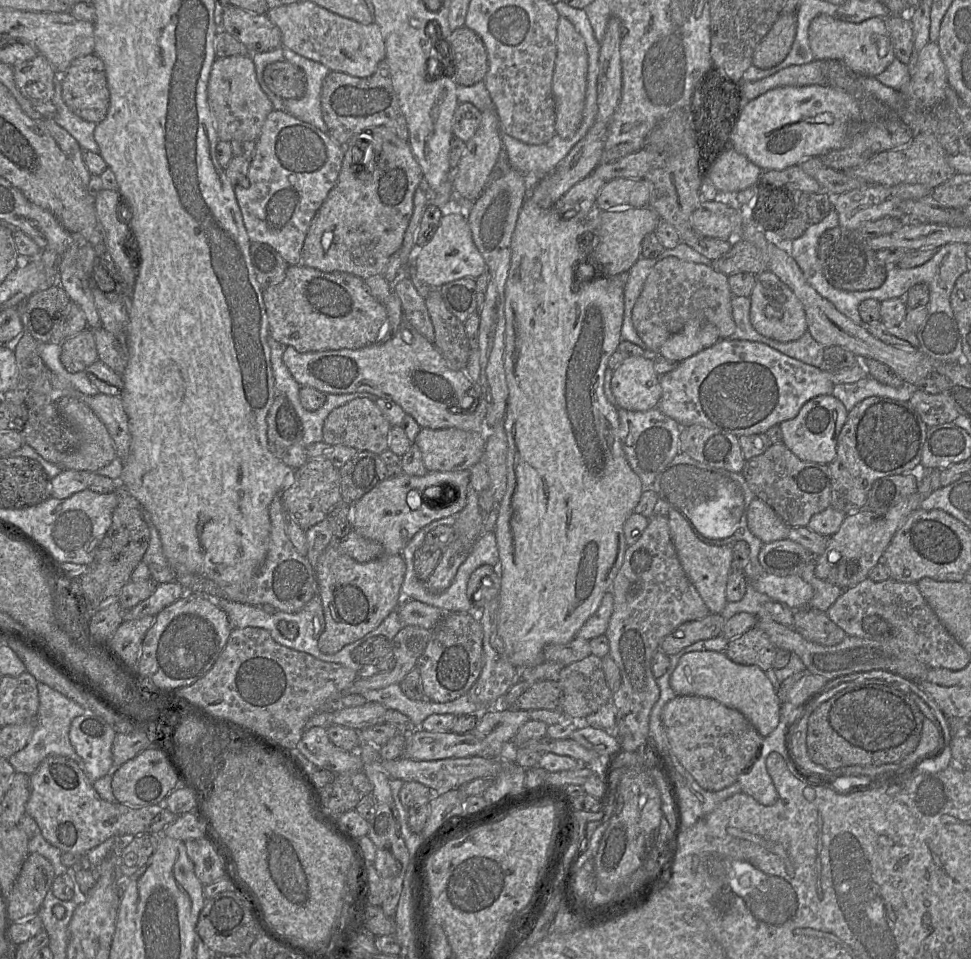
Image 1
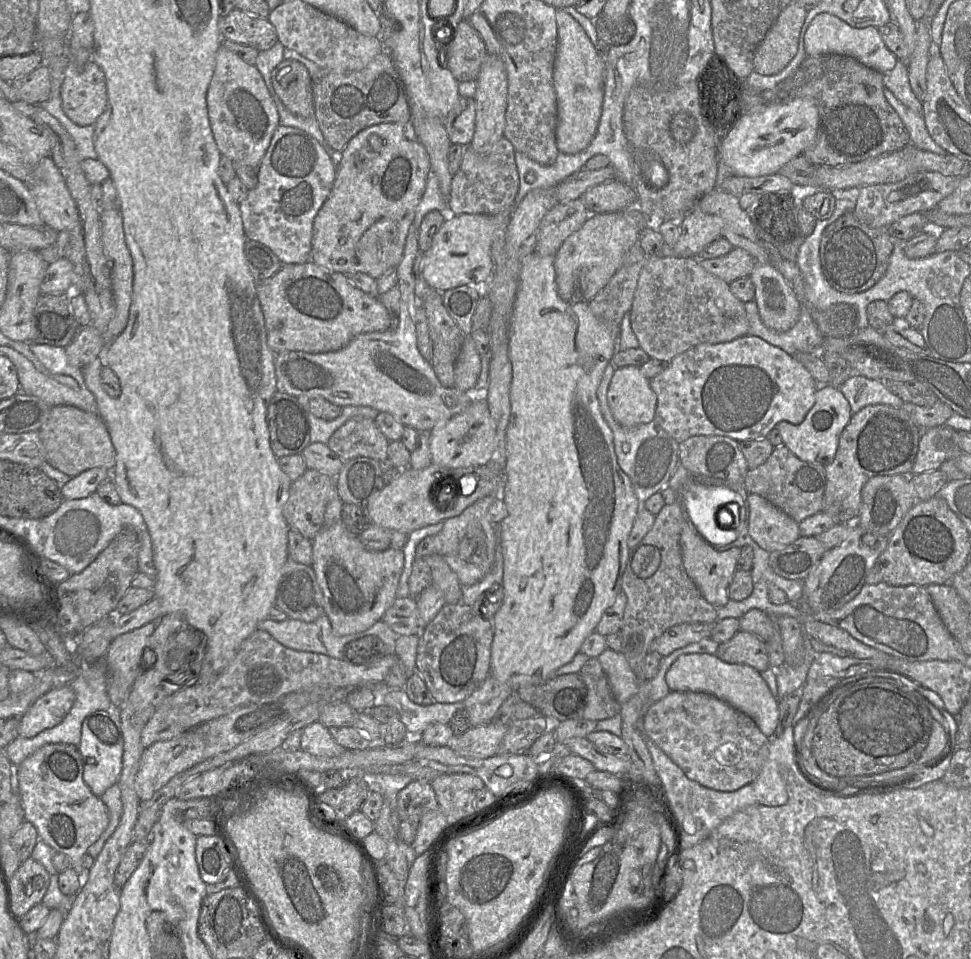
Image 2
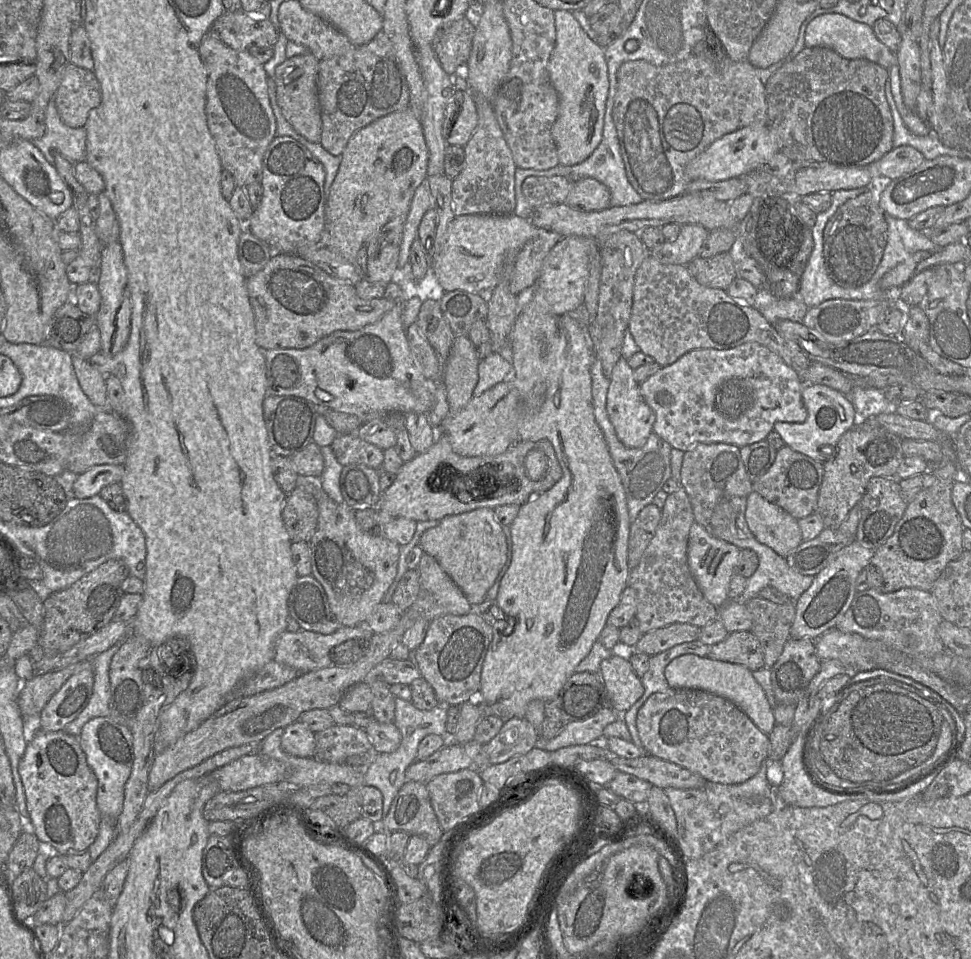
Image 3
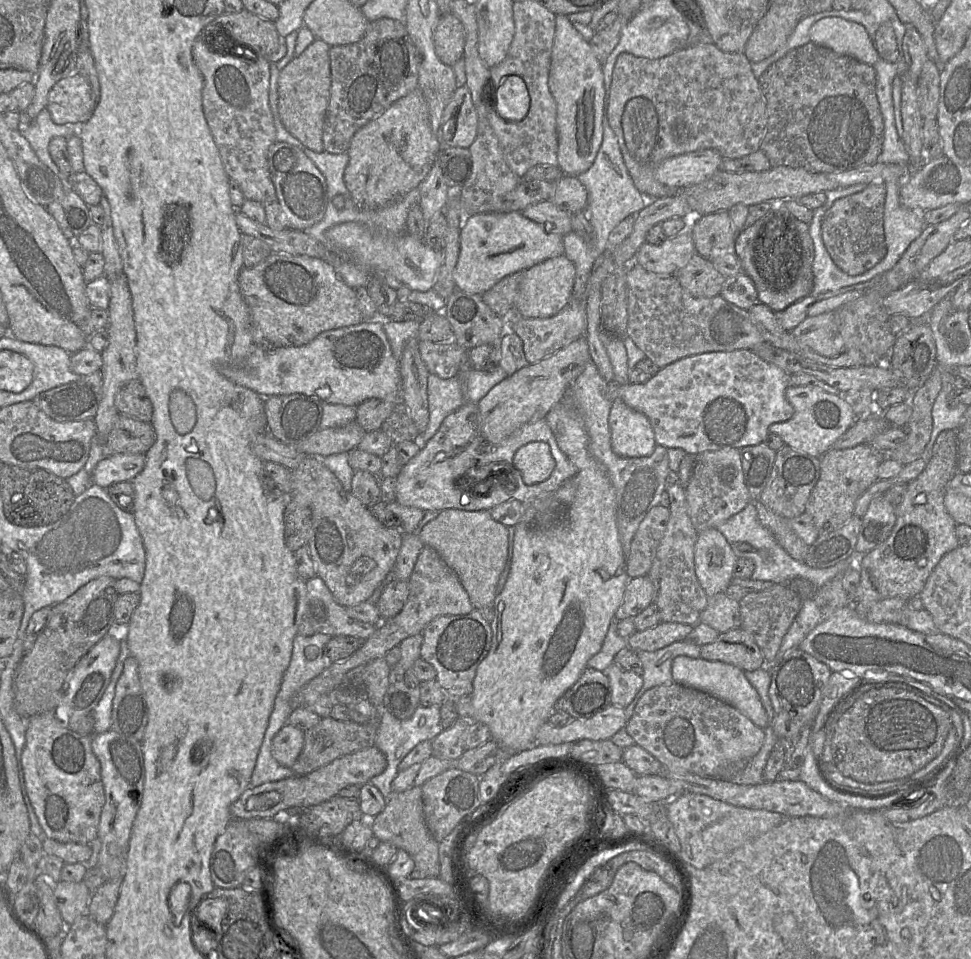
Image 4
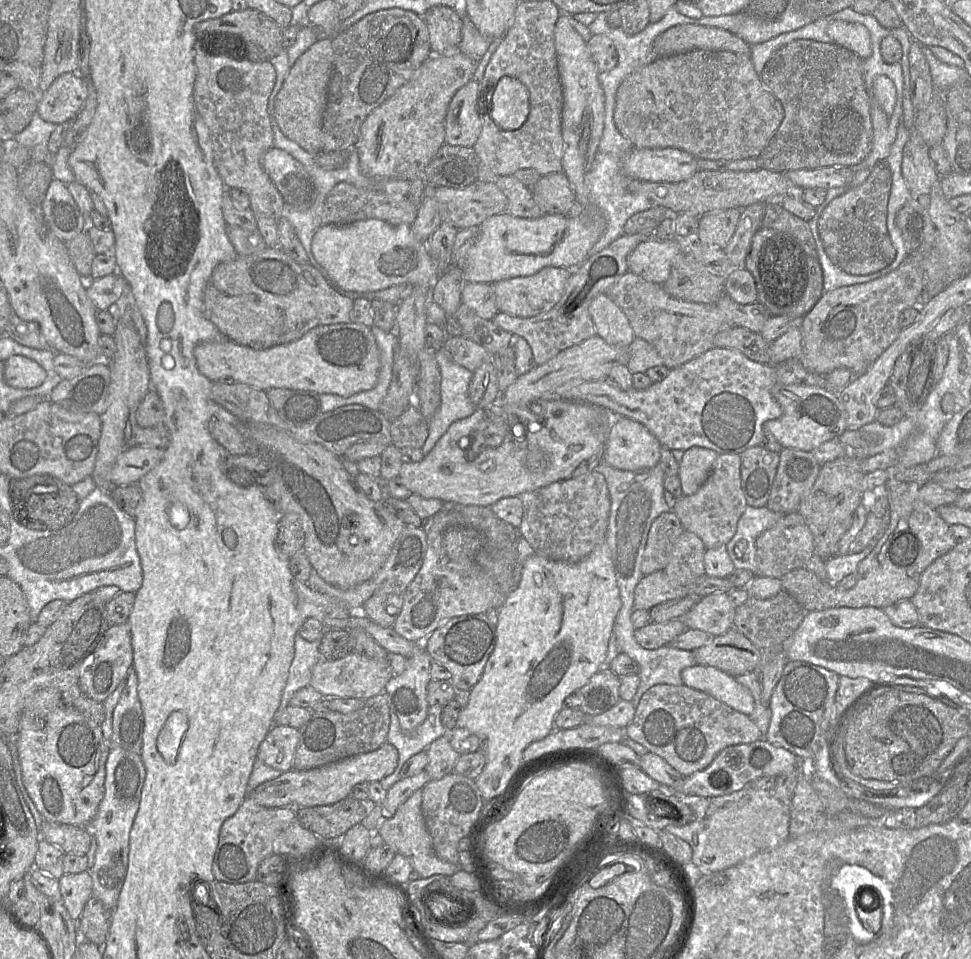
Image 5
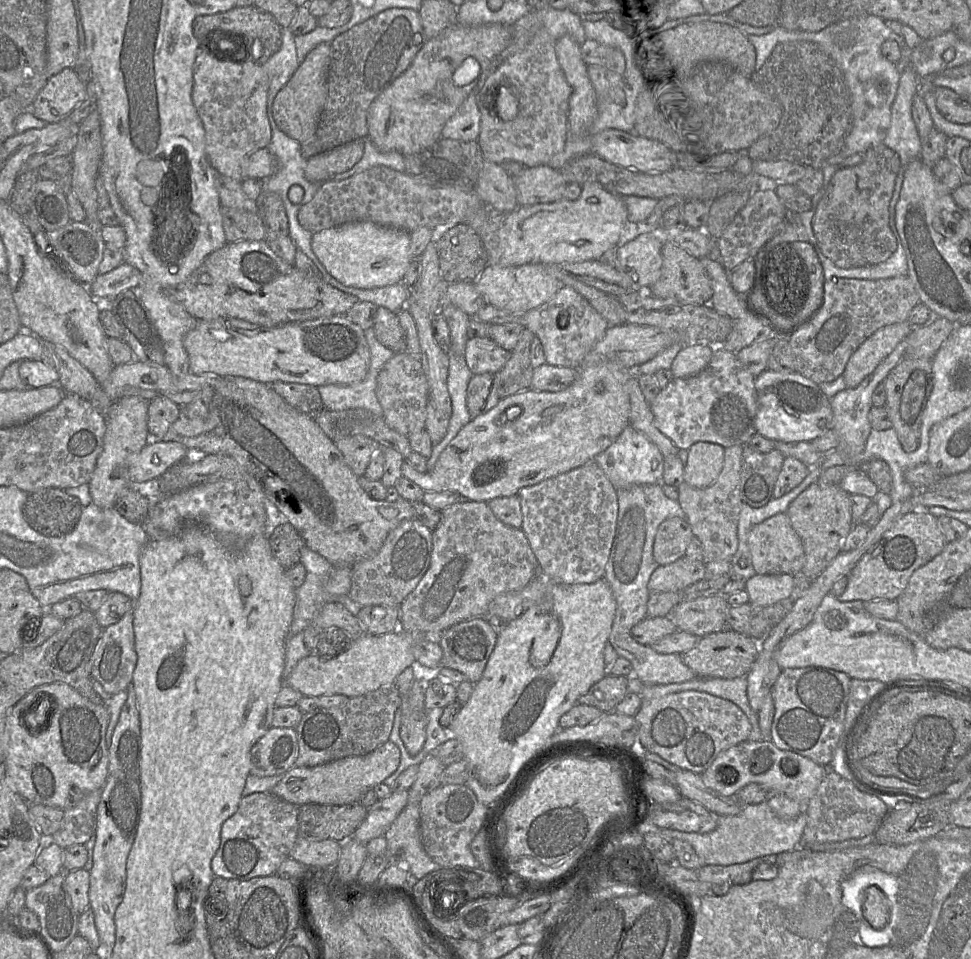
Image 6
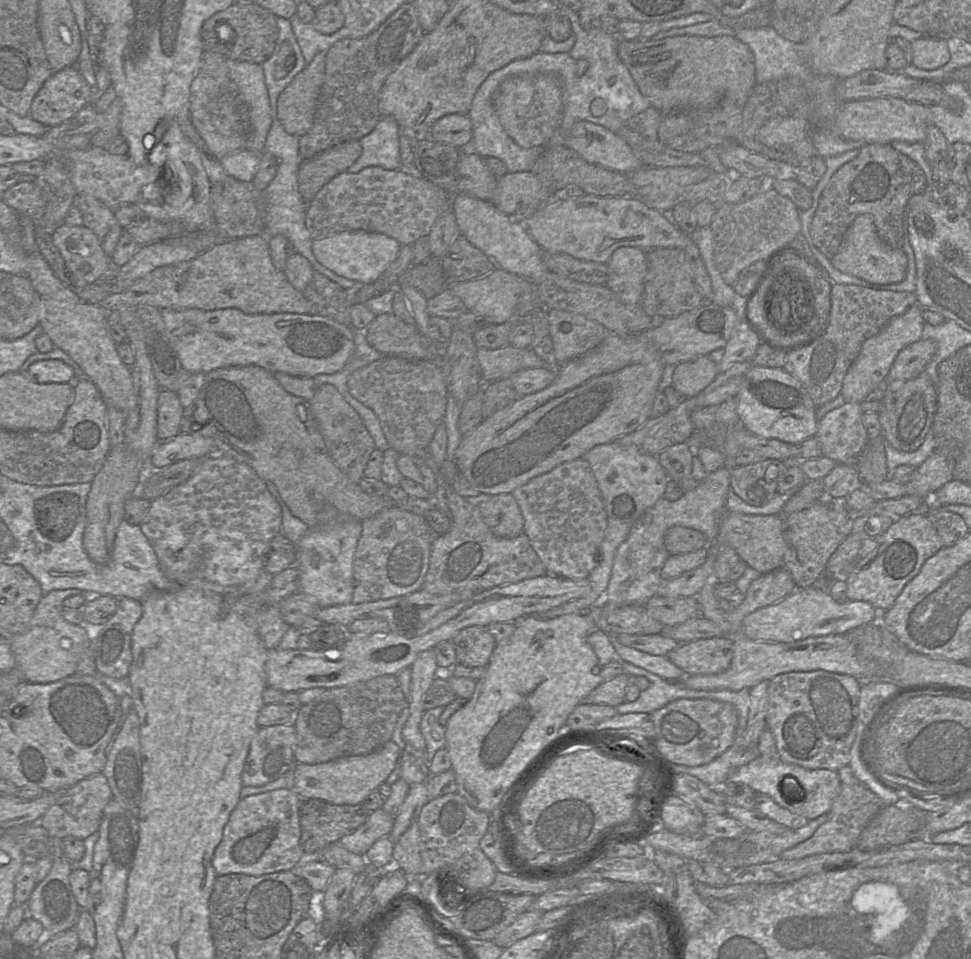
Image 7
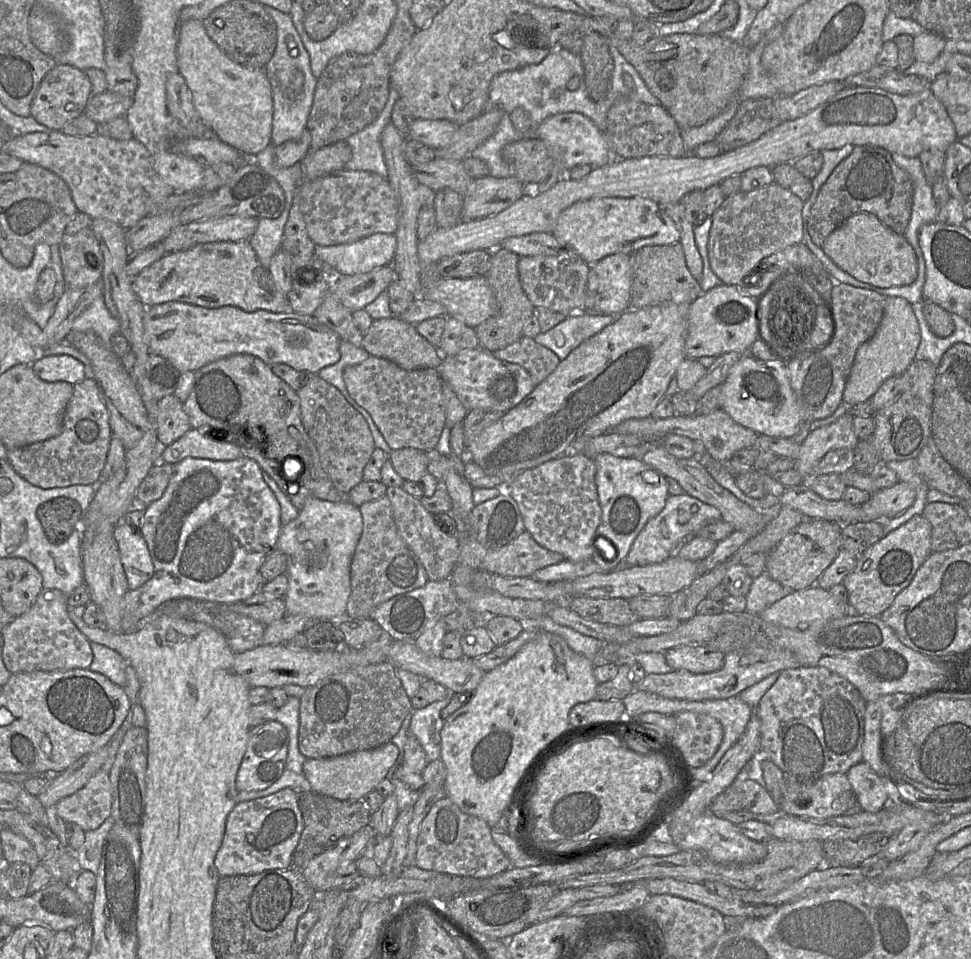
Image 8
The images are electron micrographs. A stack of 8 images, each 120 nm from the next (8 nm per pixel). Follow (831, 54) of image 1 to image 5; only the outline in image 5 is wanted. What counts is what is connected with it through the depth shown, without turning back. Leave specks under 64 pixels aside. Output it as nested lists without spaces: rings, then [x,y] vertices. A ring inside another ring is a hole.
[[[833,21],[827,27],[827,34],[833,43],[848,49],[862,59],[868,58],[872,53],[869,31],[862,24]]]

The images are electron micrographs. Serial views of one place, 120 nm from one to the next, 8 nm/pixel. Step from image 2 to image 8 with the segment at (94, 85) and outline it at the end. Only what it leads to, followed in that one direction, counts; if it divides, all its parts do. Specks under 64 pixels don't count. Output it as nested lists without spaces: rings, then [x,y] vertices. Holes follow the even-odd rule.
[[[56,64],[40,82],[31,103],[30,115],[49,130],[61,131],[84,112],[92,95],[92,86],[84,71],[69,64]]]

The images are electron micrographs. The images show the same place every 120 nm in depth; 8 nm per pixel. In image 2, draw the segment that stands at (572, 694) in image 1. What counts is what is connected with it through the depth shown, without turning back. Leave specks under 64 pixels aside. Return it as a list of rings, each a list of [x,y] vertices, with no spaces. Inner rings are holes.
[[[597,657],[589,658],[580,669],[579,675],[587,687],[583,719],[600,721],[620,713],[620,704],[612,694],[606,674]]]

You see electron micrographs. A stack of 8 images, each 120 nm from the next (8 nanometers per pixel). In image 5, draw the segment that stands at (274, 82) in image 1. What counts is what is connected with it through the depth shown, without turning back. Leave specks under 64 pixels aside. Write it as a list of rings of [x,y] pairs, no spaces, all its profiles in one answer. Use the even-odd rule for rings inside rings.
[[[321,36],[290,67],[274,102],[274,116],[282,133],[313,155],[323,152],[321,151],[322,117],[332,69],[332,39]]]

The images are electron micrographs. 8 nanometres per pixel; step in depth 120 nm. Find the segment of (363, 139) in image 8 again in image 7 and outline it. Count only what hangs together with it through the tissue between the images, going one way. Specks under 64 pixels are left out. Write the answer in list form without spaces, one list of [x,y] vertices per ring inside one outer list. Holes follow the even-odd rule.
[[[382,116],[375,128],[359,140],[362,147],[360,157],[346,170],[355,174],[368,167],[380,167],[385,170],[400,170],[402,167],[399,149],[399,126],[392,116]]]

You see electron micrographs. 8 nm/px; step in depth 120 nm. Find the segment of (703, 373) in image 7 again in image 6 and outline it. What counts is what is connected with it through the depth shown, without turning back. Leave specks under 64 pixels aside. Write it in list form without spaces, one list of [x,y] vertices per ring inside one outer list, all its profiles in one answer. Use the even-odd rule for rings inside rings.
[[[685,344],[672,362],[674,378],[688,378],[701,372],[709,363],[714,346],[708,344]]]

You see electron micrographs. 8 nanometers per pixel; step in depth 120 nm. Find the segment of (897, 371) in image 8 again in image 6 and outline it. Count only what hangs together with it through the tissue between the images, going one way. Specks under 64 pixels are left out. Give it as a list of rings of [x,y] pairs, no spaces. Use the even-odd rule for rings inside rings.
[[[910,322],[886,325],[866,339],[852,354],[843,372],[847,388],[857,387],[913,330]]]

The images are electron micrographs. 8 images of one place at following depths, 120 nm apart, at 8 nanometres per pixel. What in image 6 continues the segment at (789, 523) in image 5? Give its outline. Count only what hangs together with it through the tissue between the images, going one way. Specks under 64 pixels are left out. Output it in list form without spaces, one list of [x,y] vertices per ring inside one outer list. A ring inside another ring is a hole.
[[[786,513],[776,514],[753,526],[748,536],[748,546],[756,574],[789,574],[793,576],[801,574],[804,565],[804,547]]]

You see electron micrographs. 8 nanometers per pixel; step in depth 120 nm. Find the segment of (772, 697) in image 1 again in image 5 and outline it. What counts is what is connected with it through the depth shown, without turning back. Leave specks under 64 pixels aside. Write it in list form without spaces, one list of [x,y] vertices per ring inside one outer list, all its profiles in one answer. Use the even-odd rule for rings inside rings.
[[[696,664],[683,669],[681,678],[685,686],[710,695],[738,712],[750,716],[754,711],[755,702],[749,689],[717,668]]]

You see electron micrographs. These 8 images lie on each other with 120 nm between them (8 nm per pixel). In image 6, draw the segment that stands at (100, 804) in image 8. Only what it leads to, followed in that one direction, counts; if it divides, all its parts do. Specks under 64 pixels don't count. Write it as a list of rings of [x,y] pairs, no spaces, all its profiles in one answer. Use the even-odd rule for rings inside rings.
[[[102,789],[90,792],[75,806],[64,811],[62,826],[53,835],[53,842],[62,849],[75,844],[85,844],[94,834],[97,822],[97,807]]]

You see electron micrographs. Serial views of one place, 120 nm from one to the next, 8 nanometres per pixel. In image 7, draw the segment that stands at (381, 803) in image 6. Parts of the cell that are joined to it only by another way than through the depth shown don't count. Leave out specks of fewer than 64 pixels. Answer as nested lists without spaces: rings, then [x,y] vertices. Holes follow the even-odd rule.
[[[383,808],[372,811],[366,822],[353,833],[342,837],[339,844],[352,853],[365,855],[377,840],[390,835],[394,819],[395,816]]]

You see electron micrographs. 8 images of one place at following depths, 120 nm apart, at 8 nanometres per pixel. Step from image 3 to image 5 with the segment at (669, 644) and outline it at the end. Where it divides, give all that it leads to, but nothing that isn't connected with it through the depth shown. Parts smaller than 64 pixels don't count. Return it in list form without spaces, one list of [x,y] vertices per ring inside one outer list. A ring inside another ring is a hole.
[[[672,619],[665,623],[650,622],[640,629],[635,629],[634,637],[643,648],[655,650],[668,645],[686,629],[682,619]]]

